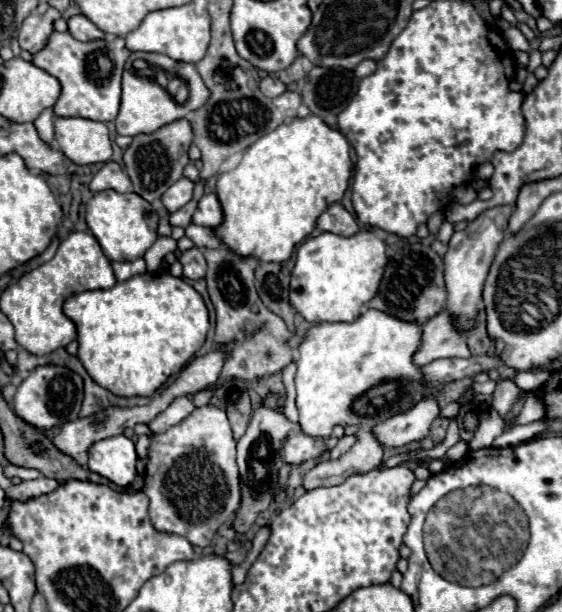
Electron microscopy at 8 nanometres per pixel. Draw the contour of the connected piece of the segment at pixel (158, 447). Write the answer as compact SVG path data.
M212 406L196 408L186 420L168 428L162 434L154 434L148 450L144 494L150 498L150 522L156 530L184 536L194 546L206 548L216 530L232 518L236 504L240 504L238 468L236 468L236 442L234 442L226 412Z

